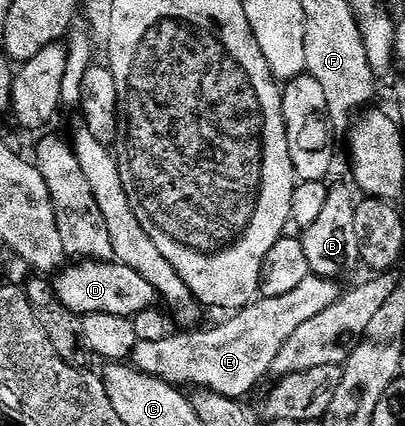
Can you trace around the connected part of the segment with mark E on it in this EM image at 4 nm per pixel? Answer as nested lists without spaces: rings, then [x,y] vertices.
[[[309,274],[304,281],[291,290],[291,293],[270,299],[258,298],[249,306],[242,307],[236,313],[225,317],[225,320],[218,327],[209,327],[206,331],[181,329],[163,337],[163,341],[138,343],[131,356],[132,366],[159,381],[171,383],[178,389],[188,388],[187,385],[190,383],[190,388],[193,389],[214,391],[215,393],[223,393],[223,397],[244,400],[245,395],[251,394],[256,389],[257,383],[263,382],[265,375],[270,374],[272,361],[278,356],[279,349],[290,340],[291,333],[294,333],[299,325],[310,321],[311,317],[316,317],[323,310],[335,305],[337,299],[343,294],[341,285],[336,279],[325,279],[322,276]]]

